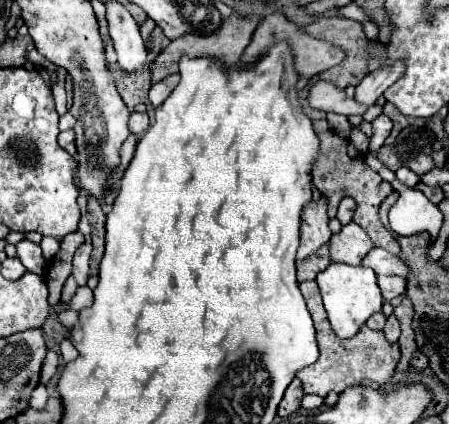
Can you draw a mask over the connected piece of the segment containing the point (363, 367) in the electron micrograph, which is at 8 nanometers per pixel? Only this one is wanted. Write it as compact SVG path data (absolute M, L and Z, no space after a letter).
M315 279L301 281L299 289L301 289L301 293L303 293L303 297L305 297L307 305L309 305L309 313L311 313L311 317L315 321L317 345L319 345L319 359L313 365L309 365L309 367L305 367L305 369L301 369L297 373L297 377L303 383L303 391L327 397L329 391L343 393L347 387L359 385L363 379L373 381L373 383L377 383L381 387L385 383L389 383L393 373L395 373L395 367L399 363L399 357L401 357L399 343L389 343L381 331L373 331L367 325L363 325L359 329L359 333L349 337L349 339L337 337L333 333L331 325L329 325L329 319L327 319L323 303L321 303L321 293L317 289Z

